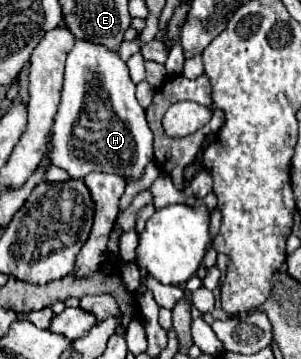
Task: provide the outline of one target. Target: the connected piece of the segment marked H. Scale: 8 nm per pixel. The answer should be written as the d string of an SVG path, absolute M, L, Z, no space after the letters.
M75 41L71 53L67 55L65 65L65 83L61 91L61 103L53 123L51 137L51 163L67 171L75 179L83 179L91 171L107 171L121 175L127 183L139 181L145 173L145 167L153 159L153 131L147 125L145 109L135 99L135 85L129 79L127 65L119 59L117 53L109 51L103 45L89 41Z

